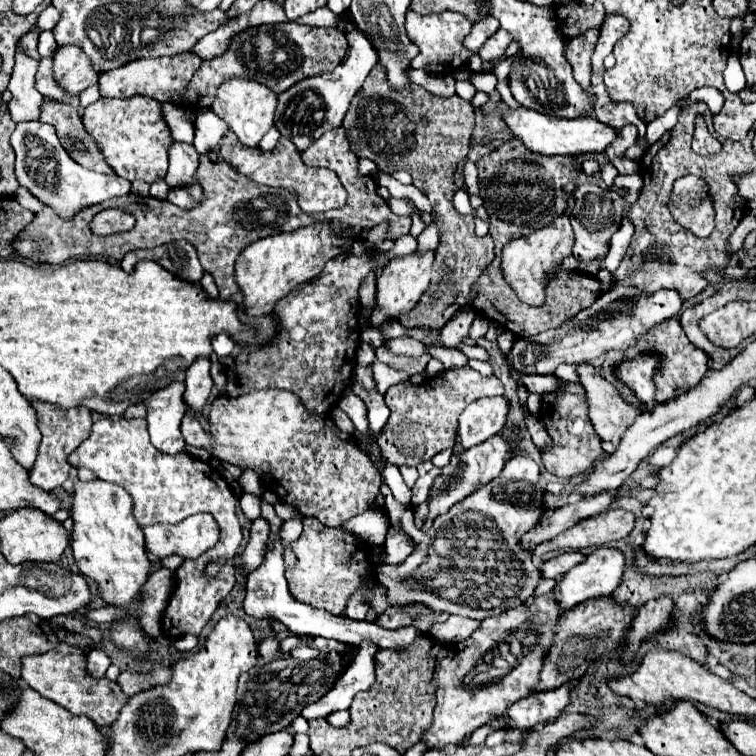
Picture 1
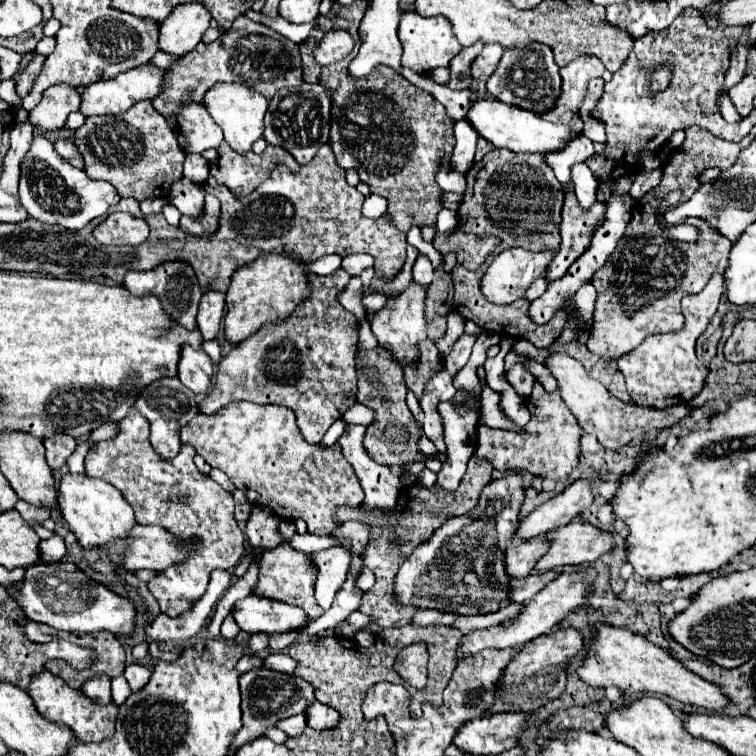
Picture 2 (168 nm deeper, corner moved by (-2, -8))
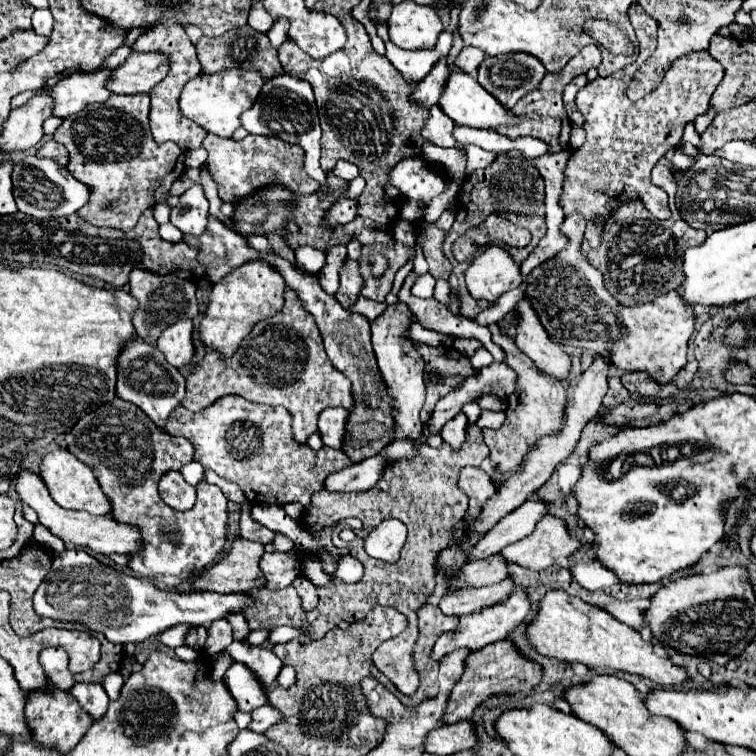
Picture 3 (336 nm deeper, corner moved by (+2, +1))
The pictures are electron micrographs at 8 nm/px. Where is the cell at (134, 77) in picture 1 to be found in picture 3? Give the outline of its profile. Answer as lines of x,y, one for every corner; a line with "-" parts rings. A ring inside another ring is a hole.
98,69
92,73
72,73
60,79
52,89
54,97
54,115
68,117
78,113
90,103
104,103
114,93
108,93
108,77
112,77
112,69

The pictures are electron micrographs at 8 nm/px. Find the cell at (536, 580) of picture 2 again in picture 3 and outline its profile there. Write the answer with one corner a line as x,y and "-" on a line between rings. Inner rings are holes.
508,577
496,585
488,585
484,589
460,589
460,593
444,593
440,599
440,609
444,615
468,615
480,611
484,607
496,605
510,597
516,585
508,581

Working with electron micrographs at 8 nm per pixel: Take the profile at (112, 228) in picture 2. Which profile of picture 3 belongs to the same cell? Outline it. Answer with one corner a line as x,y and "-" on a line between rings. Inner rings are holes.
146,93
138,95
114,95
106,103
92,103
80,113
74,113
72,117
66,117
64,123
56,129
54,139
58,143
64,143
70,161
66,169
82,183
92,187
90,203
78,211
88,223
96,227
110,227
128,231
136,227
138,217
144,209
154,207
162,201
164,195
168,195
170,185
184,173
184,151
168,141
168,143
156,143
150,127
148,127
148,109
150,109
150,97

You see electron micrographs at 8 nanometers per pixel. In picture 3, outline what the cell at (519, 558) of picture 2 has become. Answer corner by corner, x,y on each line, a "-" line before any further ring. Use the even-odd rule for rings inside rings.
496,553
494,557
486,557
480,561
470,561
462,567
460,577
446,581
444,585
448,589
462,589
462,587
482,587
482,585
494,585
508,577
508,561
504,561
502,553

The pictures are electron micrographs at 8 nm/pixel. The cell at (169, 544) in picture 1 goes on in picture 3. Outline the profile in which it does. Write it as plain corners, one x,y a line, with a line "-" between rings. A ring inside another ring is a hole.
30,469
20,471
20,475
16,477
16,493
26,505
30,505
38,513
40,523
46,525
52,531
52,535
60,537
64,543
70,543
70,545
76,545
76,547
88,547
92,553
102,553
102,555
120,553
120,555
126,555
126,557
144,549
142,533
134,525
116,523
112,517
92,517
90,513
84,513
84,511
80,511
80,513
66,511
60,505
56,505
54,499
50,497
48,487
44,485
42,477
38,473
30,471

